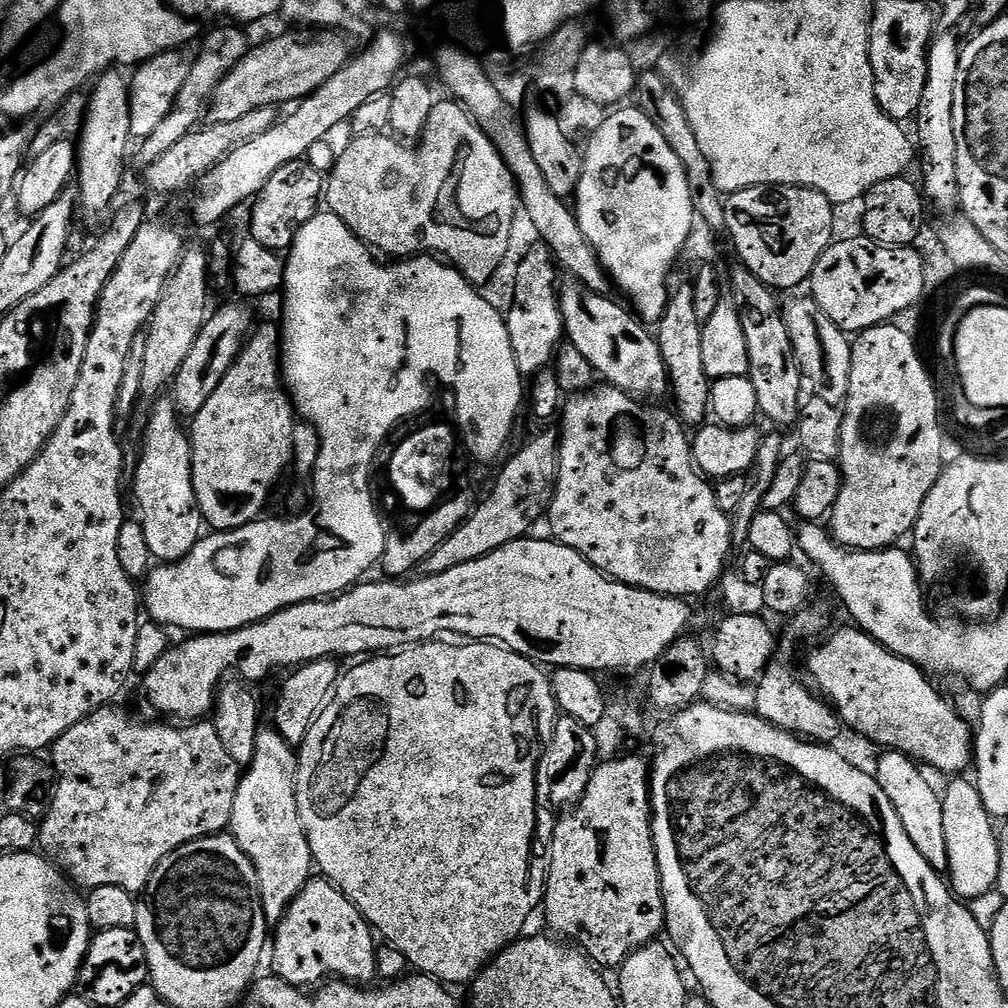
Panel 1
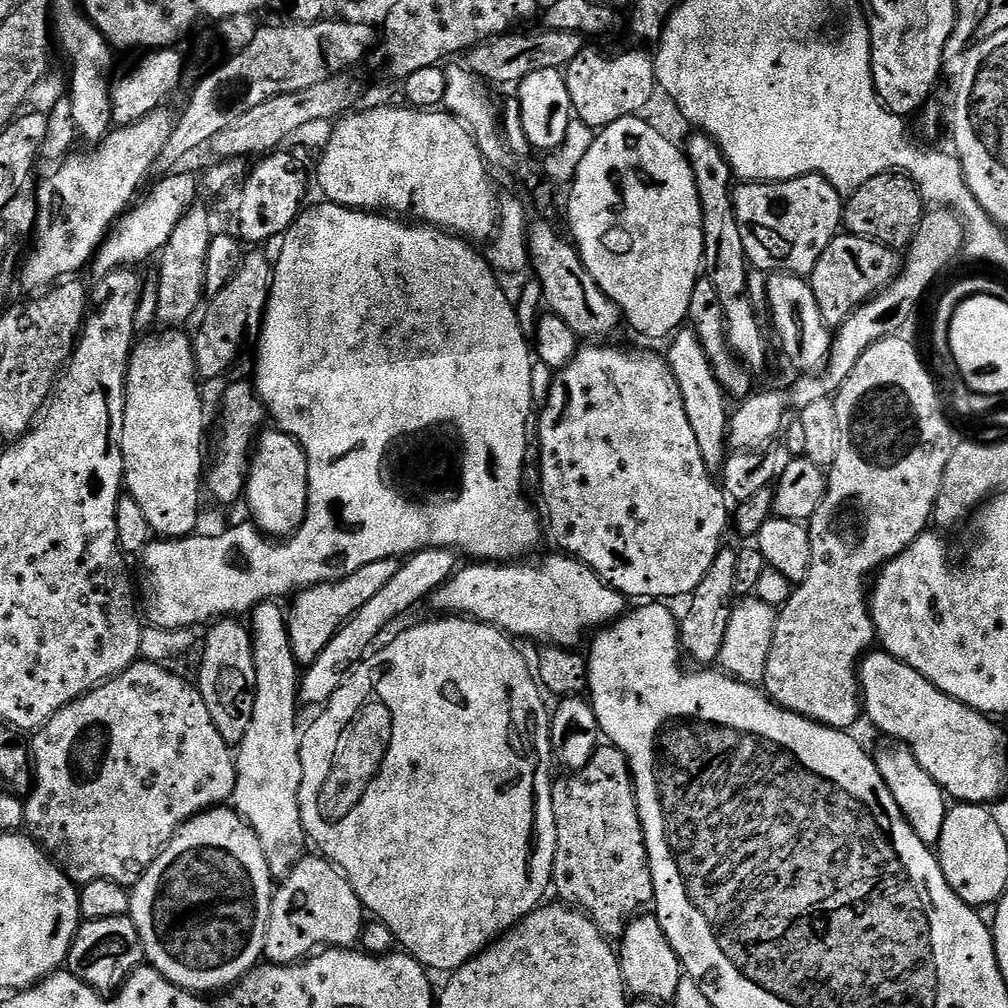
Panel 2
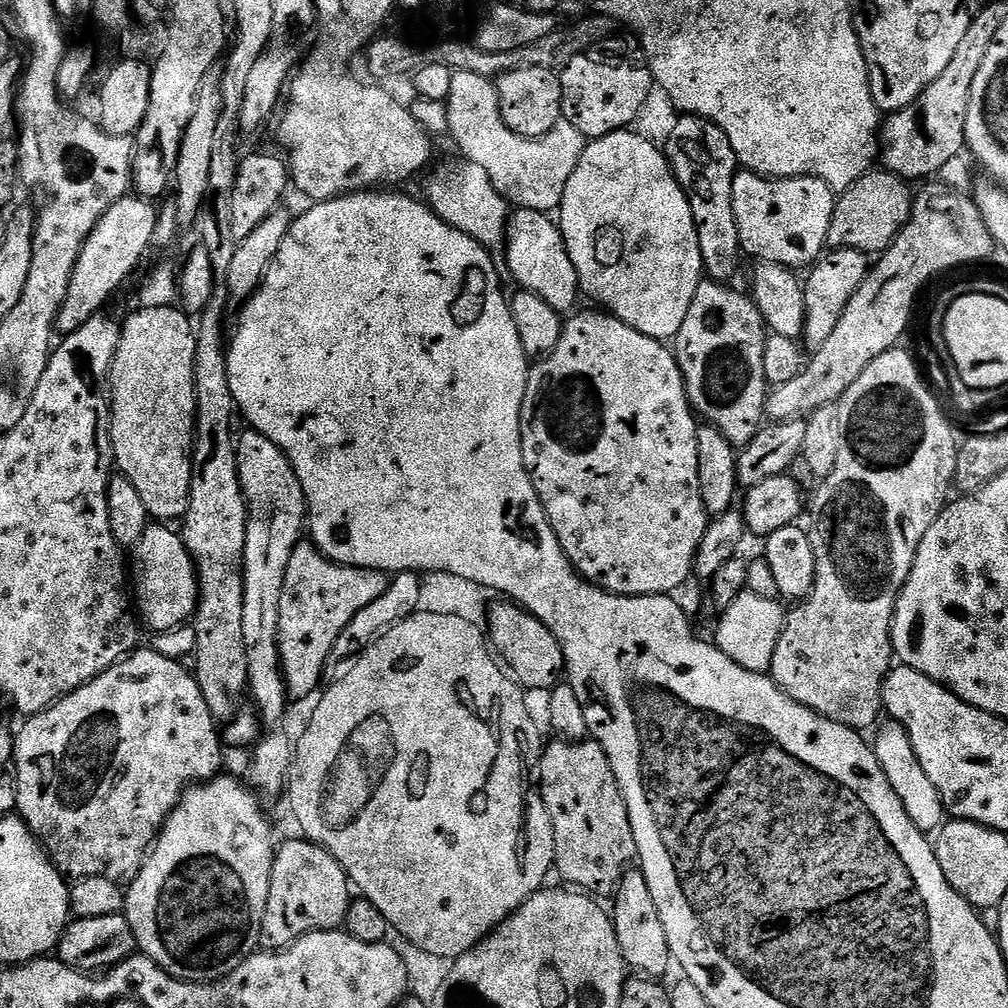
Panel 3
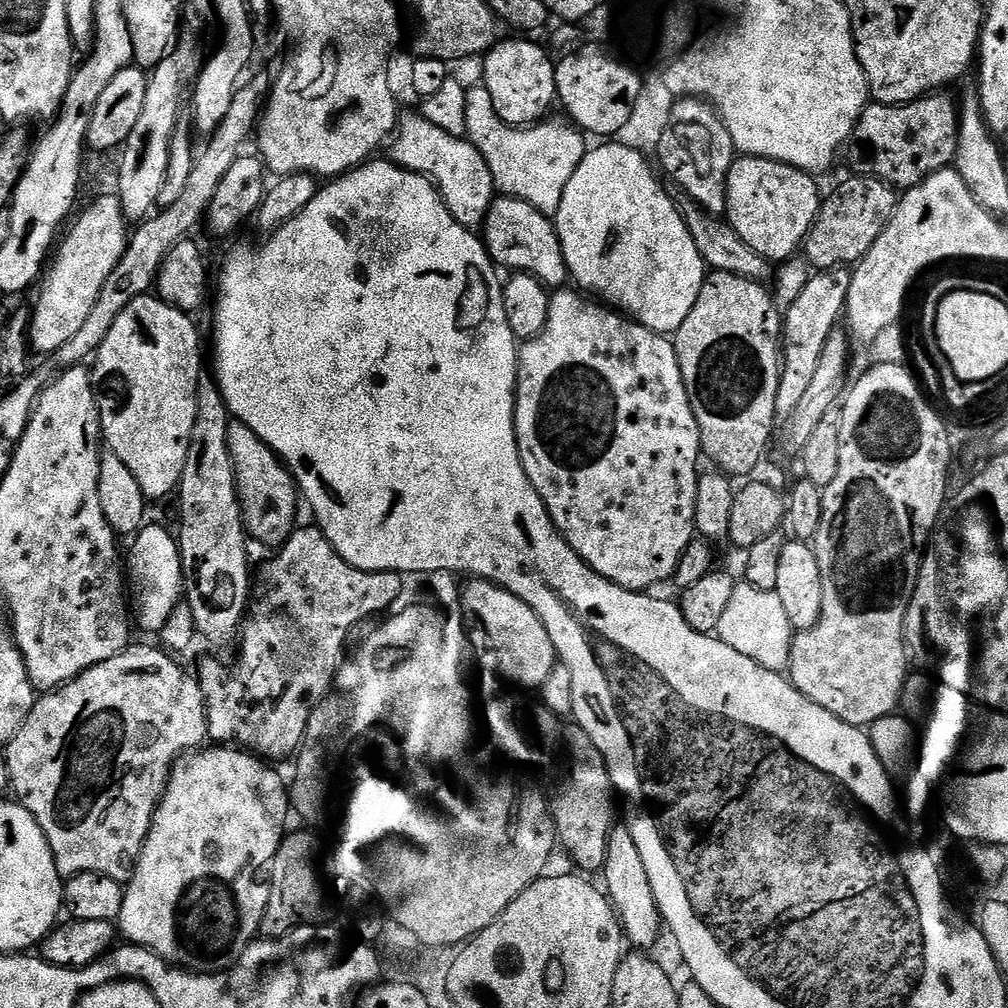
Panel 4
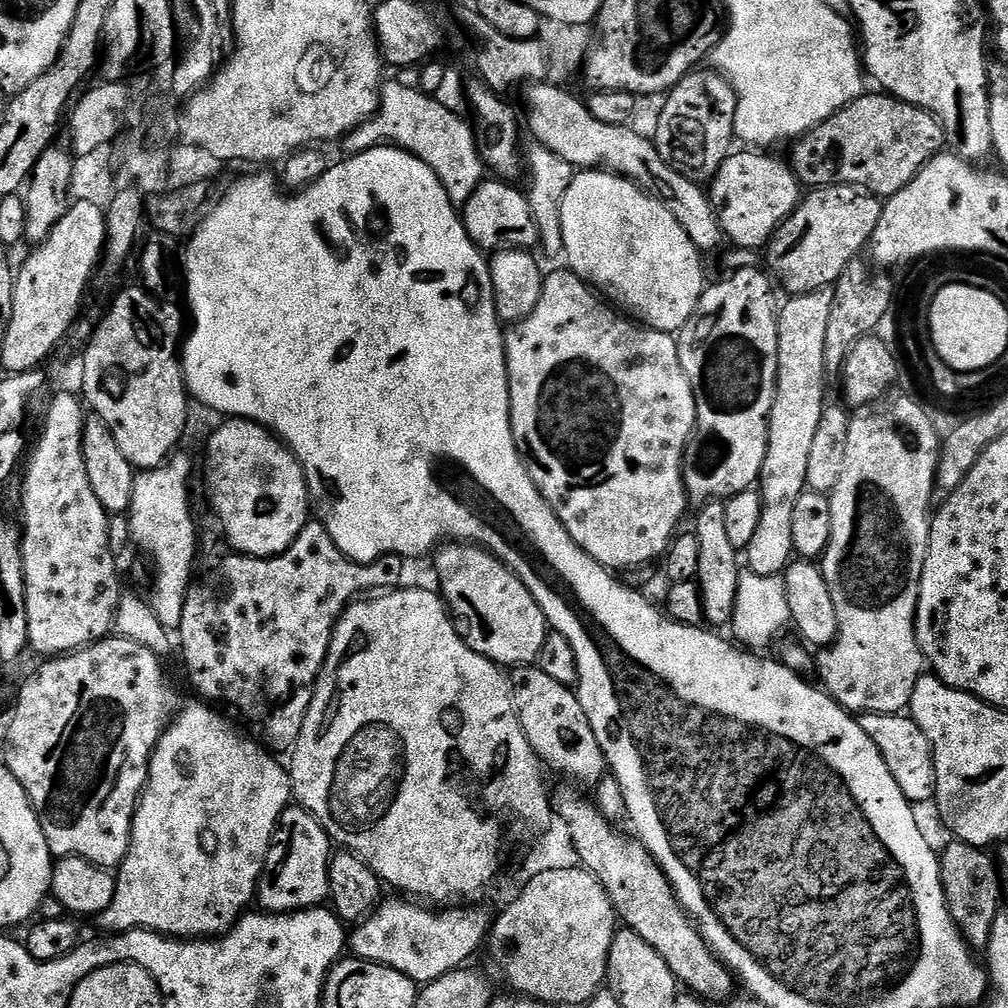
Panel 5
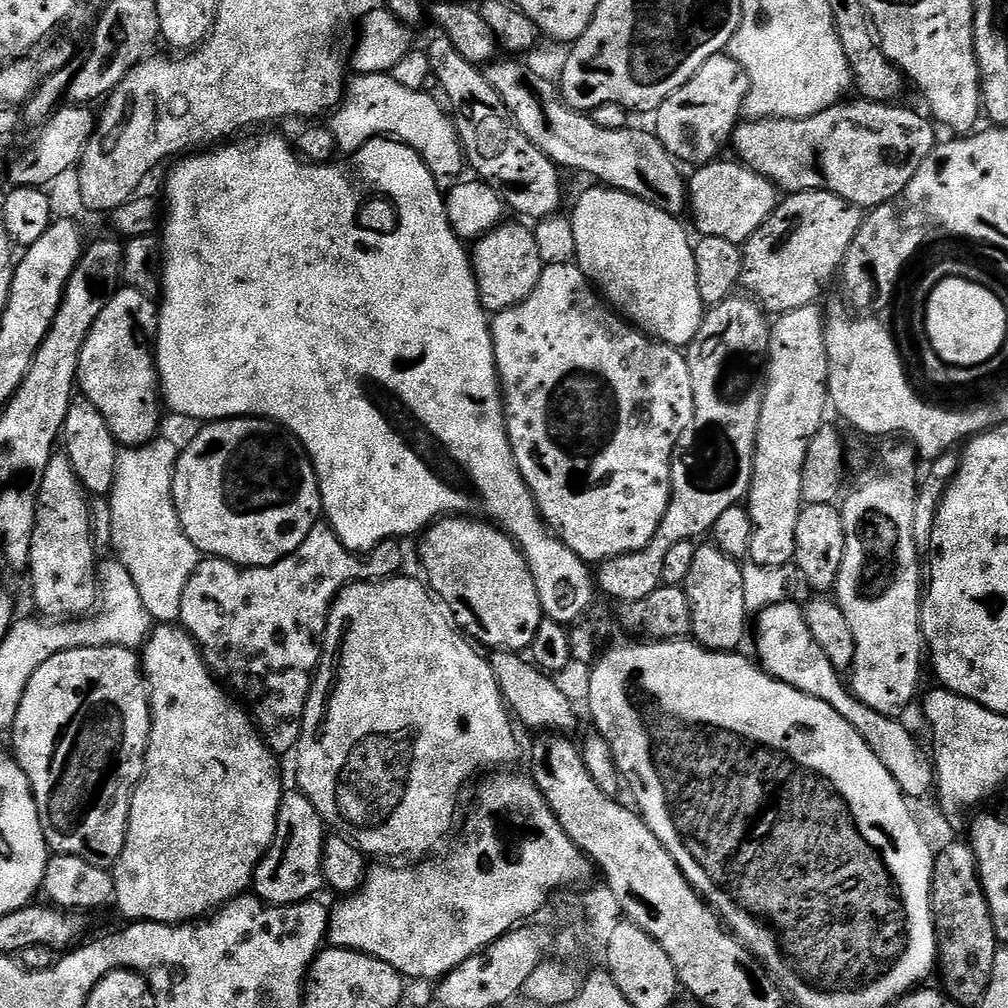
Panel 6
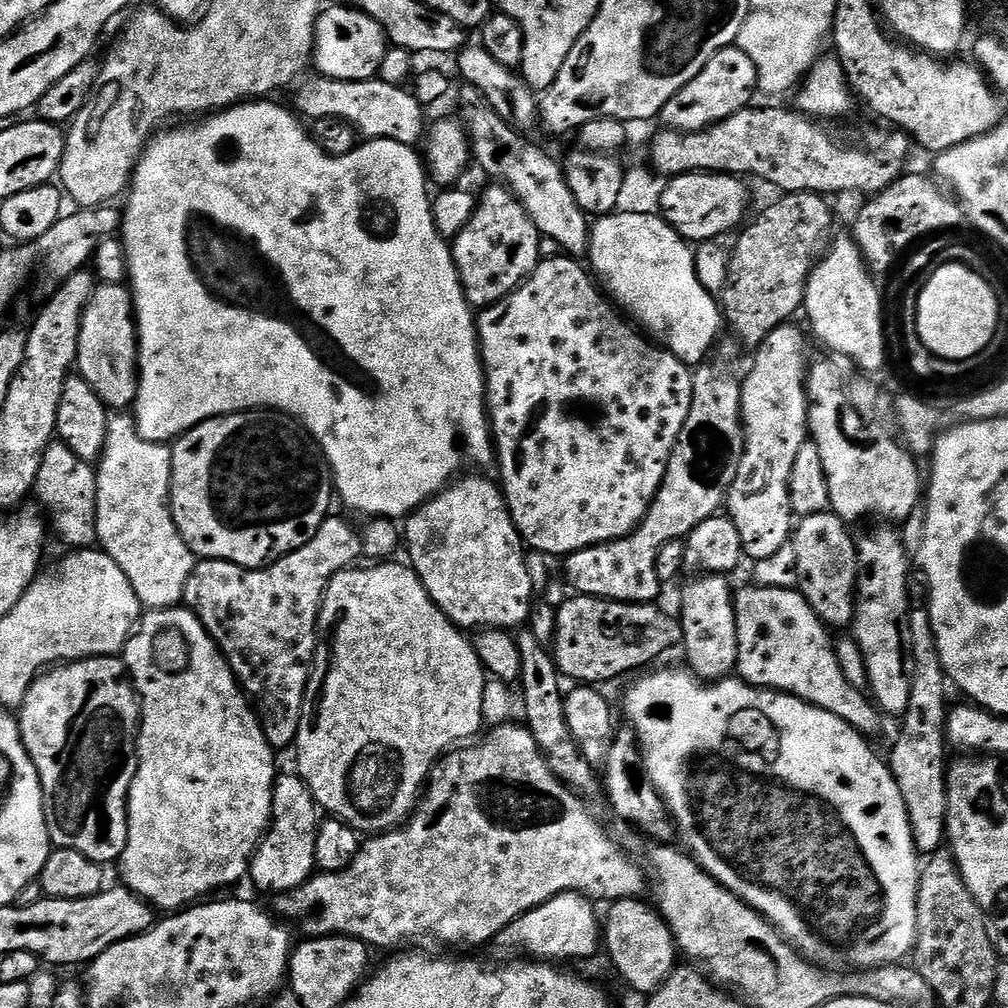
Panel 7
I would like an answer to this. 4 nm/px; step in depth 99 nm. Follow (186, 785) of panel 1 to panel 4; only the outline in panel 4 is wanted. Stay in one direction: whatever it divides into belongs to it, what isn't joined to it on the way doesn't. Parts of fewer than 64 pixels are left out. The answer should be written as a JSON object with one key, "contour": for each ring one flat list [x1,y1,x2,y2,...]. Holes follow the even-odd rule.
{"contour":[[129,646,108,660,98,662,92,668,87,668,80,676,75,676,59,688,41,695,30,710,28,717,14,738,6,745,8,758,8,778,11,791,15,799,23,804,26,810,38,822,42,834,46,834,46,842,54,854,54,862,58,866,61,877,67,878,78,872,101,872,110,878,121,882,131,877,136,859,140,857,140,848,148,836,149,826,152,824,152,815,156,812,156,805,168,784,168,773,172,769,172,761,180,753,201,747,208,736,208,715,204,709,204,695,200,690,199,679,188,672,183,672,167,651,156,648,135,648]]}

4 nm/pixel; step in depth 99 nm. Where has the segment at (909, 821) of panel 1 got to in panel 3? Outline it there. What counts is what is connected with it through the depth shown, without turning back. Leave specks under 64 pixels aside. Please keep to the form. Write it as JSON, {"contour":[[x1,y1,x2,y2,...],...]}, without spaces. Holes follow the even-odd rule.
{"contour":[[889,719,887,723,879,725,874,743,878,766,882,766,882,774,886,774,886,782,890,782,894,794,898,794,910,822,914,822,916,829,922,833,935,833,946,820,940,792,934,782,926,778,926,770,922,770,922,762,918,754,914,754,914,742,910,742,910,734,896,720]]}

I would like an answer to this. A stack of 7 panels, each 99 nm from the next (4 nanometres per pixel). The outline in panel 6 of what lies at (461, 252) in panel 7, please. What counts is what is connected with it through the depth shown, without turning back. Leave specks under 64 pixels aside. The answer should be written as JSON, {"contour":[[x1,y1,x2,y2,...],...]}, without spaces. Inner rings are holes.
{"contour":[[511,222,500,224,493,232,487,232,475,241,470,255,472,269,478,282,480,301,484,311,489,314,505,312,530,298,534,286,538,286,542,270,546,267,539,257,533,229,523,228,522,225]]}

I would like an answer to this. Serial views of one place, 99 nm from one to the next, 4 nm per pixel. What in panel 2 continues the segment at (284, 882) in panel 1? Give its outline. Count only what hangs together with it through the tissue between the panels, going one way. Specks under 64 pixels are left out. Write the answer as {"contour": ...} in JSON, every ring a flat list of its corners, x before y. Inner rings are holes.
{"contour":[[265,600,262,604,257,604,250,613,250,631,252,634,252,649,254,650,254,670,256,671,256,697,254,698,254,715,250,721,250,727,246,730,246,738,242,738,242,742,235,749,236,758,236,785,232,791,230,801,231,807,243,816,249,826,254,830,254,834,258,834,258,842,262,842,262,854,266,854,266,862,270,866,273,877,283,878,288,875,290,870,294,870,294,866,299,860,304,859,306,855,306,837,304,834,304,823,302,822,302,814,300,813,300,787,302,786,302,758,300,757,300,738,301,729,296,729,296,704,300,700,300,682,302,679,301,665,296,663,296,655,292,649,290,642,290,634,288,633,288,622,286,619,285,609,280,609,281,605,274,600]]}

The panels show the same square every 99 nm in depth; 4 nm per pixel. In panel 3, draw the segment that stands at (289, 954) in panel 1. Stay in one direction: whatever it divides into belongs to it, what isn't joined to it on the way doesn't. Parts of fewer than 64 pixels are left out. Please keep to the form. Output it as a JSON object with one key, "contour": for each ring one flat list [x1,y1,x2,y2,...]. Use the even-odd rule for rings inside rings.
{"contour":[[299,838,275,849,272,857,270,898,260,931,263,943,279,950,311,932,335,932,341,927,354,899,344,867,321,844]]}

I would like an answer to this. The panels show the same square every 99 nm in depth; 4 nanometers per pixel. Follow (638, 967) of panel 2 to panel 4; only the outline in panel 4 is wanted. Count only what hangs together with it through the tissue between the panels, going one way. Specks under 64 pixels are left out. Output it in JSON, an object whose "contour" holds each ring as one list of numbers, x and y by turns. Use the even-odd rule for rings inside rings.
{"contour":[[613,823,606,846,602,875,605,884,603,887,608,899,612,901,613,908,616,909,616,917,620,920,620,927,624,929,625,941,633,949,652,950,648,948,655,946,656,939,660,936,660,928,662,932,662,917,656,905,654,890,650,886,650,878,646,874,646,862,642,862,642,854,638,852,634,834,627,823]]}

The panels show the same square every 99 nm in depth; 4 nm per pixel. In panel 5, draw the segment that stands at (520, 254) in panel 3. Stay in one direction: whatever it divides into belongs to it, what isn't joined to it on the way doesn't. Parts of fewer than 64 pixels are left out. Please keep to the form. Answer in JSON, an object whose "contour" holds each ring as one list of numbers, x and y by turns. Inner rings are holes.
{"contour":[[484,178,462,205,462,219,470,238,485,253,499,252,501,248,522,248,532,250,537,247,539,231,532,217,529,197,519,192,511,183,500,178]]}

